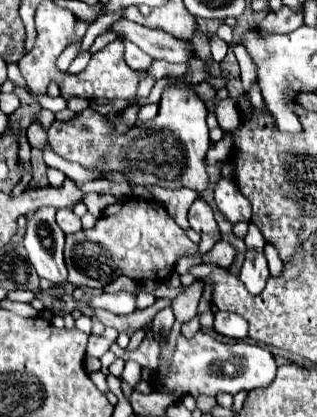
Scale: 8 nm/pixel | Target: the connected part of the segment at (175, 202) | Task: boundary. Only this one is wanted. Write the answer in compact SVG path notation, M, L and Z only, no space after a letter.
M147 185L145 189L151 193L151 197L157 203L161 203L169 211L169 215L179 223L179 227L183 227L183 229L189 227L187 211L193 205L193 201L197 199L195 191L167 191L167 189L161 189L155 185Z

